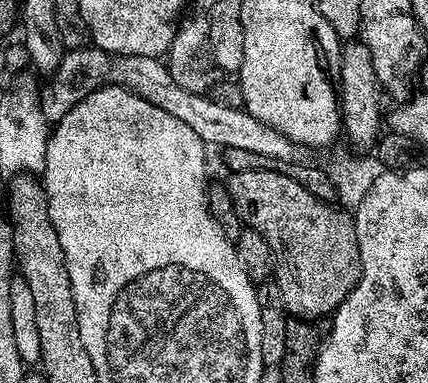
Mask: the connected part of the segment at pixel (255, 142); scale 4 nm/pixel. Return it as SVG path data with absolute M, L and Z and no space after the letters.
M93 45L69 48L57 69L49 74L39 92L42 115L50 124L56 124L71 112L76 104L99 88L127 88L133 95L144 101L164 109L164 113L172 113L176 121L184 121L196 137L200 137L207 145L215 143L218 149L248 149L248 153L260 153L262 157L276 157L276 161L292 161L304 163L308 159L307 148L293 143L284 133L280 133L272 125L264 125L264 121L256 121L241 106L229 107L226 103L217 103L209 99L209 94L193 95L191 91L180 89L172 78L169 66L161 58L136 57L135 54L114 54L108 50L100 50Z

